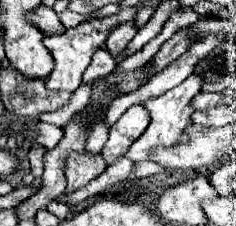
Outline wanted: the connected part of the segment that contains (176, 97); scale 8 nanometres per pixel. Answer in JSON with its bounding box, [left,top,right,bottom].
[126,72,202,162]

